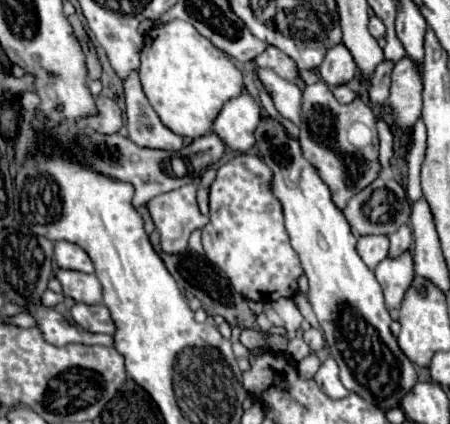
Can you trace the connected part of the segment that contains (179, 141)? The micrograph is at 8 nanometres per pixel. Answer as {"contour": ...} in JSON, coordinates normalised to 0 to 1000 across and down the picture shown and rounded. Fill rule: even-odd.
{"contour":[[[291,170],[273,189],[278,236],[282,236],[282,307],[287,325],[322,349],[358,349],[358,354],[398,354],[407,344],[407,325],[380,311],[336,255],[322,231],[304,170]]]}

